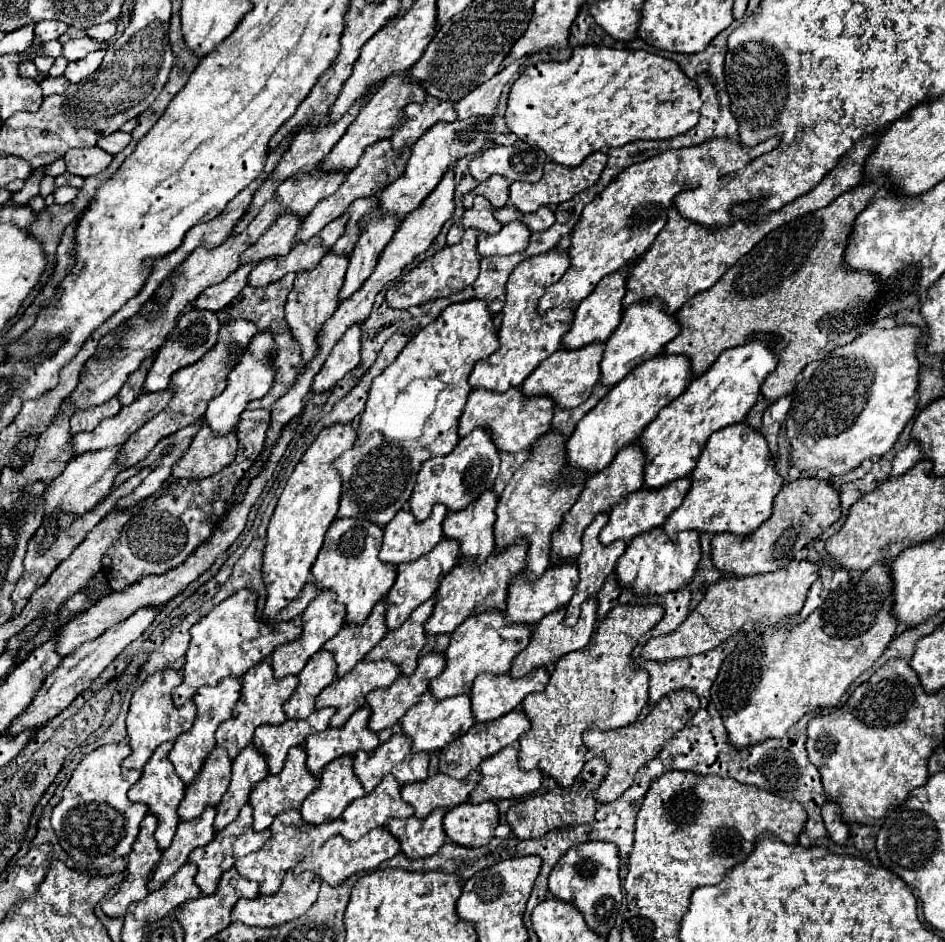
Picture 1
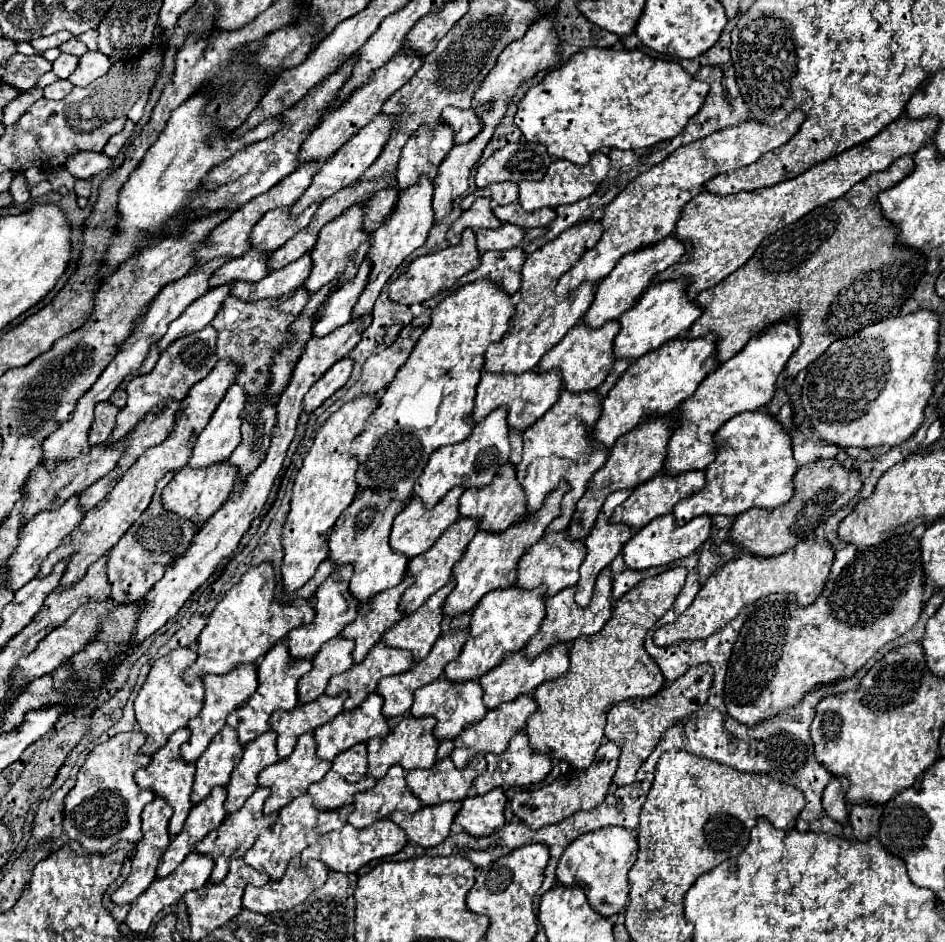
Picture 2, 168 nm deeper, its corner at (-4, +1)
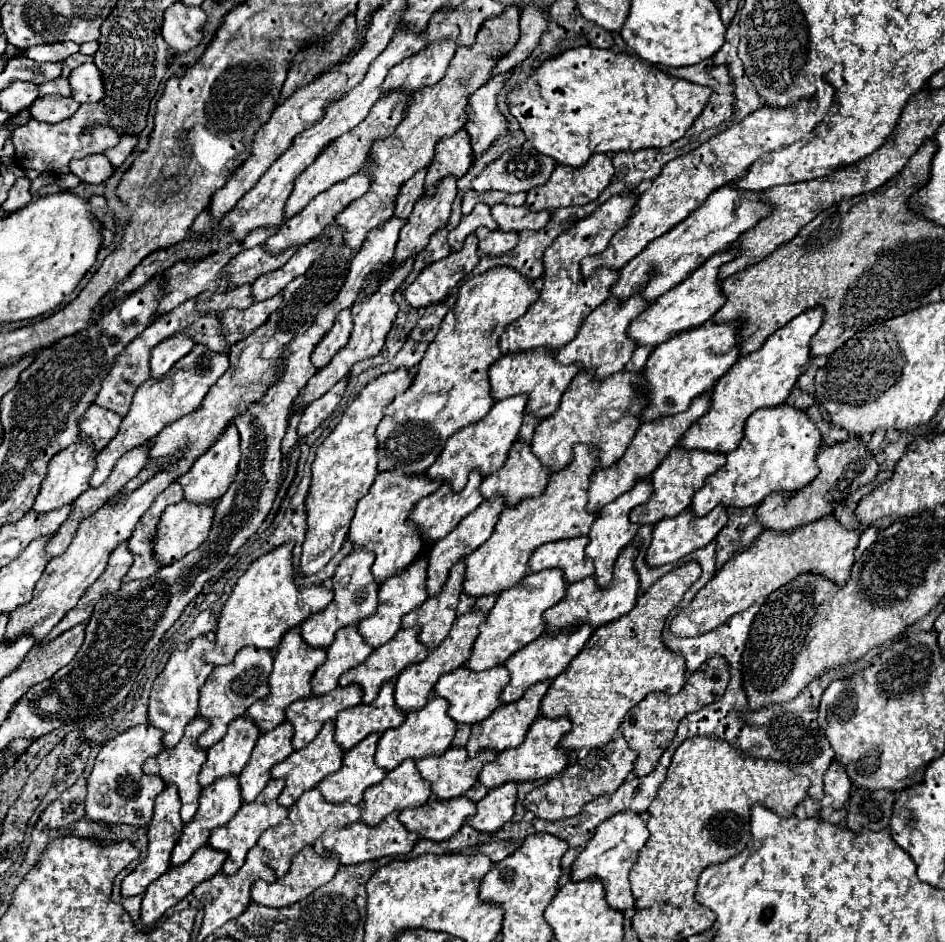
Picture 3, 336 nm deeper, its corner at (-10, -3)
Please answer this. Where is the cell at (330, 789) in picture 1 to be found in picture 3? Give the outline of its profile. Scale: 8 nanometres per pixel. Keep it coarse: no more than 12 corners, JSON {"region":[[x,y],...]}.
{"region":[[380,734],[344,754],[318,784],[326,802],[358,804],[386,772],[374,762]]}

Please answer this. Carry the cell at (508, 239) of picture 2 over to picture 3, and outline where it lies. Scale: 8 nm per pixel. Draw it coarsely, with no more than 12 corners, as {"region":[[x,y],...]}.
{"region":[[478,228],[480,250],[506,254],[518,244],[516,232]]}

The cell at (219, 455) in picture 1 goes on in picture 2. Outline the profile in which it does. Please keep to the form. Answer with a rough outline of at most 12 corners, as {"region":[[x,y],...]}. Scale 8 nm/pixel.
{"region":[[230,462],[182,468],[162,508],[202,528],[228,500]]}

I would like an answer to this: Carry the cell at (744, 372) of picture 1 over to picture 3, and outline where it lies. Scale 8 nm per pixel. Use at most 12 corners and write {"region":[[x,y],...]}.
{"region":[[822,308],[802,312],[712,388],[682,450],[732,452],[746,418],[780,406]]}

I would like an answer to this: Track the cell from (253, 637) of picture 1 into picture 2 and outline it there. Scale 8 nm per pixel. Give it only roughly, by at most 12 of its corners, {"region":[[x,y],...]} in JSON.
{"region":[[272,564],[252,566],[216,604],[186,682],[256,662],[314,620],[276,600]]}

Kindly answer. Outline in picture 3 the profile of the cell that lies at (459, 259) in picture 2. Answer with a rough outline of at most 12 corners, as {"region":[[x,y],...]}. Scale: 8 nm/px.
{"region":[[478,238],[428,264],[404,290],[412,308],[442,302],[480,262]]}

